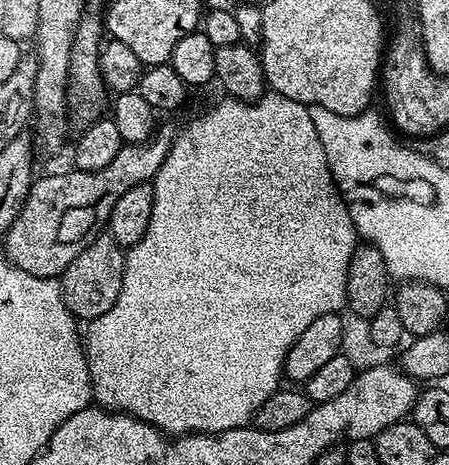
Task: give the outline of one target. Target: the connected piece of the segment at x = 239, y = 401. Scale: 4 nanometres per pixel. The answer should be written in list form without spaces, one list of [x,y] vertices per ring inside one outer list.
[[[273,90],[253,102],[222,98],[211,112],[192,121],[179,136],[173,137],[170,152],[152,183],[152,222],[148,222],[144,238],[140,238],[140,242],[126,252],[120,298],[112,302],[112,310],[108,310],[108,314],[100,314],[100,318],[89,321],[84,328],[84,351],[94,391],[93,399],[97,407],[105,408],[107,412],[135,416],[171,437],[187,435],[191,430],[245,428],[248,422],[253,421],[254,412],[260,410],[260,406],[264,406],[266,399],[274,392],[279,391],[284,380],[282,367],[288,358],[288,350],[292,350],[292,342],[296,342],[296,338],[300,338],[300,334],[304,334],[304,330],[314,319],[320,318],[320,314],[343,311],[349,259],[359,246],[360,237],[354,230],[342,194],[334,184],[324,146],[320,146],[320,134],[316,134],[316,126],[312,126],[309,107],[292,102],[292,98],[284,98]]]

